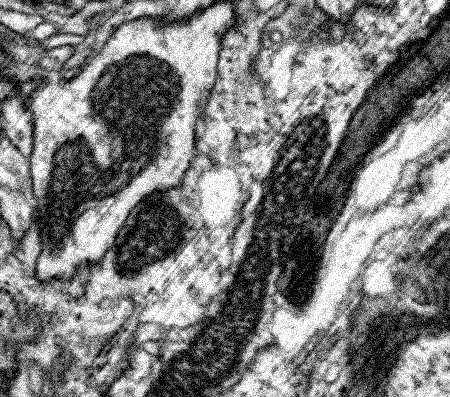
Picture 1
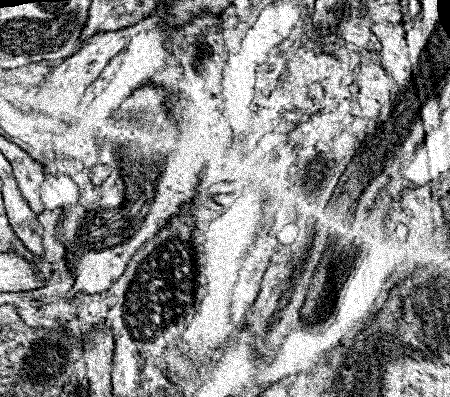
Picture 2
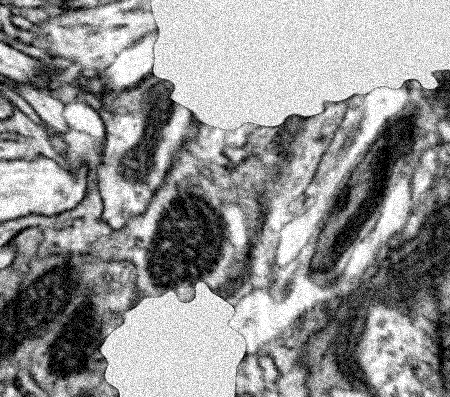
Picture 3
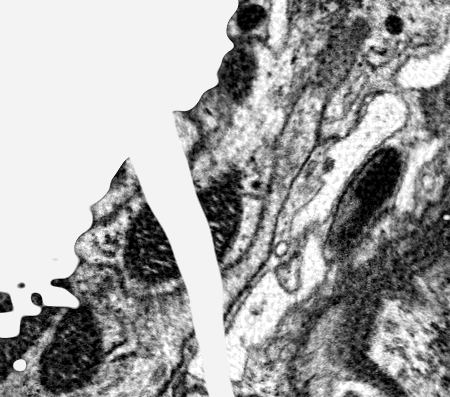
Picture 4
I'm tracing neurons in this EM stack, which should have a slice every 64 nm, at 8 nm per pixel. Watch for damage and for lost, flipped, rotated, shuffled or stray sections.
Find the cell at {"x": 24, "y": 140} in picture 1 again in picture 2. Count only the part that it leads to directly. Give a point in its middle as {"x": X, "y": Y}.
{"x": 29, "y": 175}

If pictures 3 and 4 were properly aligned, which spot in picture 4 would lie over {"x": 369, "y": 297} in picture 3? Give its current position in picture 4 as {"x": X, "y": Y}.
{"x": 387, "y": 294}

